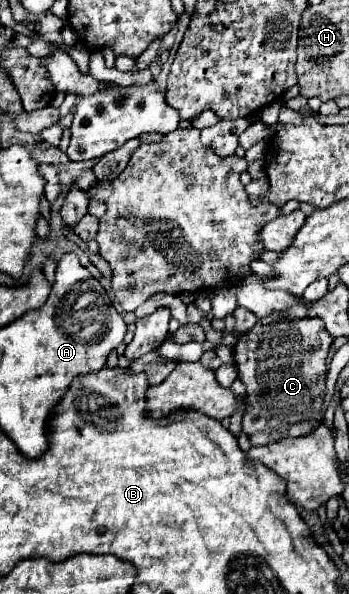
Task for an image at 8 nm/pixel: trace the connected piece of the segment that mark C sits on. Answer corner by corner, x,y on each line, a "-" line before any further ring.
275,312
259,320
247,334
235,344
235,364
239,368
239,378
247,386
249,410
243,416
243,432
249,436
251,444
269,444
285,436
309,434
319,426
323,418
323,396
325,396
325,358
329,354
333,338
325,330
321,318
289,318
285,312

